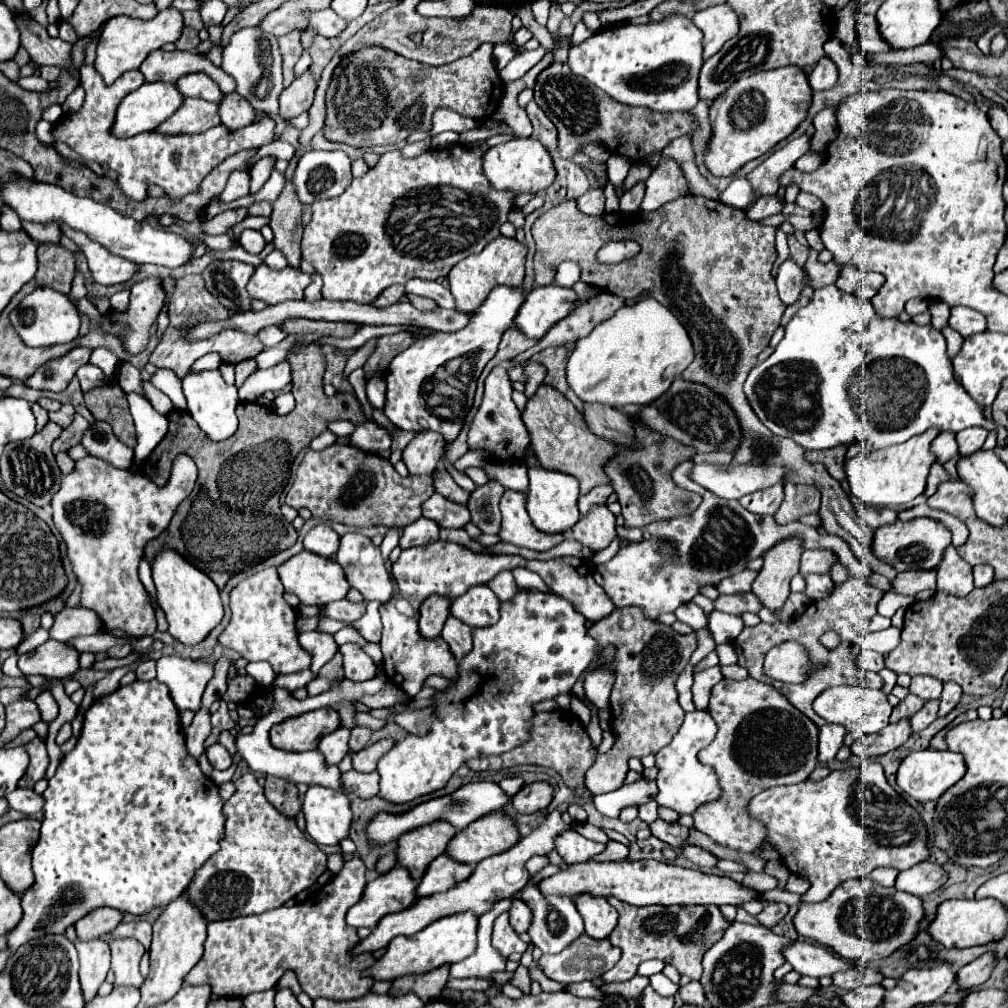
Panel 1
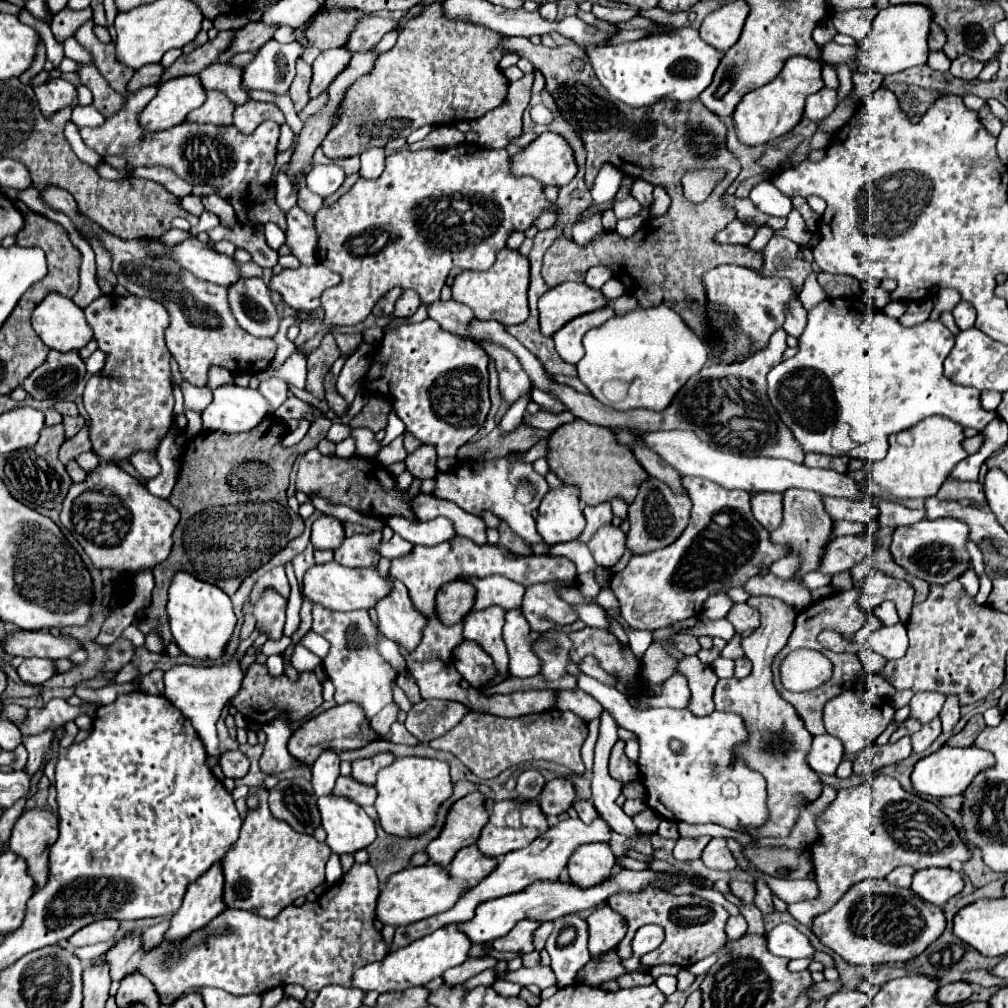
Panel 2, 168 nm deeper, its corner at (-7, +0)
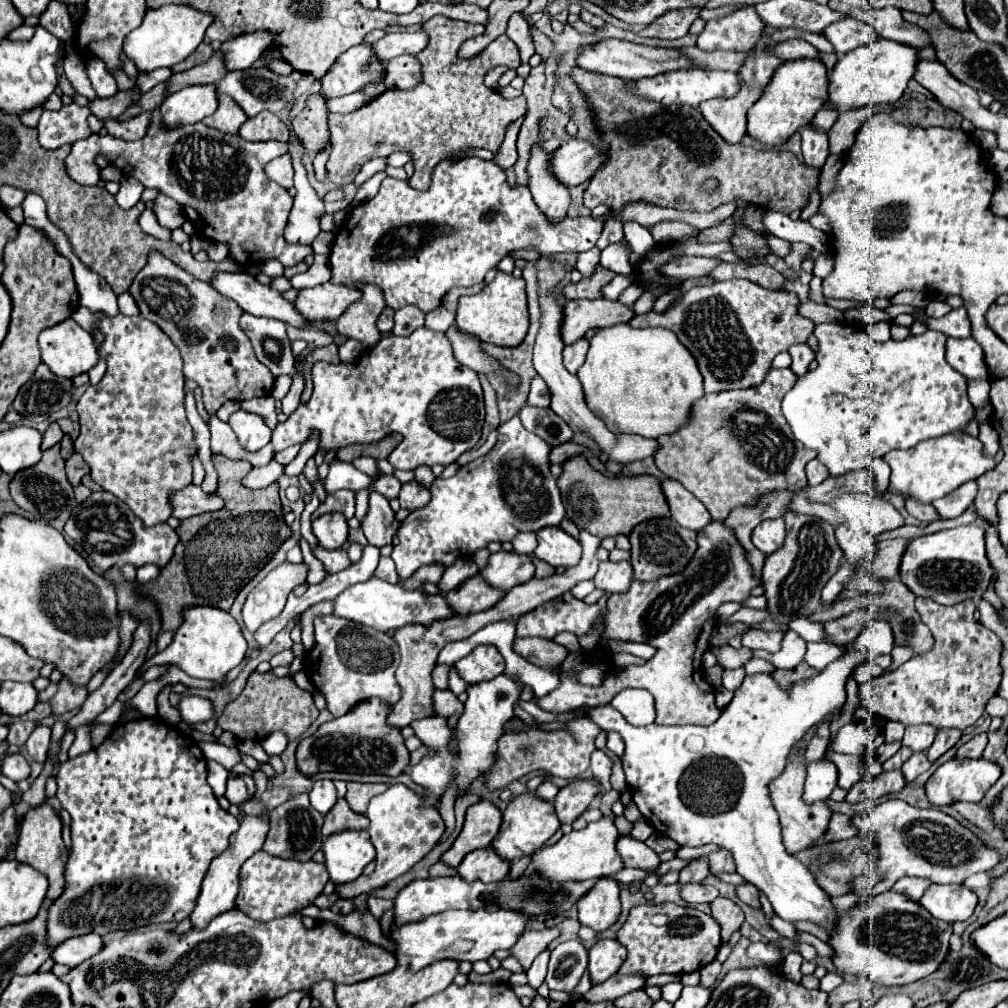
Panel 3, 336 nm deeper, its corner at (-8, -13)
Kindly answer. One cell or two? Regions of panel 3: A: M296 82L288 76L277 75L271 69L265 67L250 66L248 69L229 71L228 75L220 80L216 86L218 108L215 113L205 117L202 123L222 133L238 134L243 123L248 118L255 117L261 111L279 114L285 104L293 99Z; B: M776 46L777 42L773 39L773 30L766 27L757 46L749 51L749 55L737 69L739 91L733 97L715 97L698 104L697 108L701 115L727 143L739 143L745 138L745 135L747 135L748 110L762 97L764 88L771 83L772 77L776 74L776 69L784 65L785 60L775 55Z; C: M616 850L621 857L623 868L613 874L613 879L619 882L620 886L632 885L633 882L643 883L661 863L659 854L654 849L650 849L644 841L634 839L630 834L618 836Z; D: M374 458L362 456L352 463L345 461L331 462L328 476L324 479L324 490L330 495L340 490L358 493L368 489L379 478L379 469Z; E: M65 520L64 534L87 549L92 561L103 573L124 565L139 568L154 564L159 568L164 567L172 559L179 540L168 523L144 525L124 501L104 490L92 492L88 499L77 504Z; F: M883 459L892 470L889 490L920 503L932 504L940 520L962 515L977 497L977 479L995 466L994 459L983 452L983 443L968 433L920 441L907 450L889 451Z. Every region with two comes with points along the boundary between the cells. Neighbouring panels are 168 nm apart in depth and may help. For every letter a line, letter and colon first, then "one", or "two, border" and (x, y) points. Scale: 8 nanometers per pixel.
A: two, border (218, 95), (220, 93), (227, 94), (249, 117)
B: one
C: two, border (623, 868), (644, 868), (651, 873)
D: two, border (351, 463), (358, 470), (368, 474), (378, 473)
E: one
F: two, border (976, 480), (967, 480), (930, 503)

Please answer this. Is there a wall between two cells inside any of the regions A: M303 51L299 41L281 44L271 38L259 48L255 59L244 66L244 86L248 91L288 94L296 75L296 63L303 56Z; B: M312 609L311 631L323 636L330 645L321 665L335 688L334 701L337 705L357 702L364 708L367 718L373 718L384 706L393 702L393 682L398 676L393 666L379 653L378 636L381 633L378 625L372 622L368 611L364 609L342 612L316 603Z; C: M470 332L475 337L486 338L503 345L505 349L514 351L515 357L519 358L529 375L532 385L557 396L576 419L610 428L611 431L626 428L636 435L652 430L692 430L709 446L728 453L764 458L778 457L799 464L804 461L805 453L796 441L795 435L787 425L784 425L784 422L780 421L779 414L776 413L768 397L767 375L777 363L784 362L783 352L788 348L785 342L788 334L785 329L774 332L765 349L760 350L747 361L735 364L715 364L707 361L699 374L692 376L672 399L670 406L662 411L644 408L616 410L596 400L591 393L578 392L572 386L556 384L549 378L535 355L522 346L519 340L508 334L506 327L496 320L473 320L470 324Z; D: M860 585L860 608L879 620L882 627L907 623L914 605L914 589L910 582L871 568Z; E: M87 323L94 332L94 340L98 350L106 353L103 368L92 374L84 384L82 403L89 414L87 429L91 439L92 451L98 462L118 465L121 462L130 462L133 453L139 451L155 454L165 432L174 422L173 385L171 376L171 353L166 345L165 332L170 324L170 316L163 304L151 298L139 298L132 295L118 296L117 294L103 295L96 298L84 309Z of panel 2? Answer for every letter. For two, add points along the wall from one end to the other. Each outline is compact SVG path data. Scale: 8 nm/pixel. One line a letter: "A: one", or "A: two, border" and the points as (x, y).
A: one
B: one
C: one
D: two, border (871, 615), (882, 602), (889, 601), (894, 606), (900, 621)
E: one

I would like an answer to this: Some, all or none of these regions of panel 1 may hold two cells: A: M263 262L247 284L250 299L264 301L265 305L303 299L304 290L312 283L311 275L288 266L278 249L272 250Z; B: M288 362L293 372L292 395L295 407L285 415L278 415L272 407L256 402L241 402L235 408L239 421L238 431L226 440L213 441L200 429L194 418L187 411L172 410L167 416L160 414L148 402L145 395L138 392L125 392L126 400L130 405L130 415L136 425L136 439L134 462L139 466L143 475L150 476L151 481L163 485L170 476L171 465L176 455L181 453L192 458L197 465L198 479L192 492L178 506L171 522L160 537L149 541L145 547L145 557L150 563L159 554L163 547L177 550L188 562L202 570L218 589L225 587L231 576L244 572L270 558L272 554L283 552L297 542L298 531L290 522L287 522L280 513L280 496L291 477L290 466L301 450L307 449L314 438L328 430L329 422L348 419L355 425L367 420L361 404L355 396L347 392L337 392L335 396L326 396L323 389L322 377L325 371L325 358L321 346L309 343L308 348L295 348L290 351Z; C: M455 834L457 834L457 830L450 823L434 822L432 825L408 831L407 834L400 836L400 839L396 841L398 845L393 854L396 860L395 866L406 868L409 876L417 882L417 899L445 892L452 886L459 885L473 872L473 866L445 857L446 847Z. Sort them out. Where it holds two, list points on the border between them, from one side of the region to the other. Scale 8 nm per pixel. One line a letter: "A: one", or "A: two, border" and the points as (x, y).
A: two, border (263, 264), (265, 263), (274, 269), (288, 266)
B: two, border (167, 416), (167, 431), (139, 466)
C: two, border (444, 855), (439, 855), (426, 867), (418, 883)

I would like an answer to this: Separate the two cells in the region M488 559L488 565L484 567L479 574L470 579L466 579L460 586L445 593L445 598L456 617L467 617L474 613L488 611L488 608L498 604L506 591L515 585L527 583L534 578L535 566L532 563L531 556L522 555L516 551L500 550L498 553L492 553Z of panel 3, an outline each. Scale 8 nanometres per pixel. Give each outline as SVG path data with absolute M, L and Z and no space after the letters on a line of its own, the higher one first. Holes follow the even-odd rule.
M500 550L489 557L488 565L479 572L488 586L506 592L515 585L527 583L534 578L535 566L529 555L522 555L513 550Z
M480 574L466 579L460 586L445 593L445 598L456 617L467 617L474 613L488 611L498 604L505 592L488 586Z

